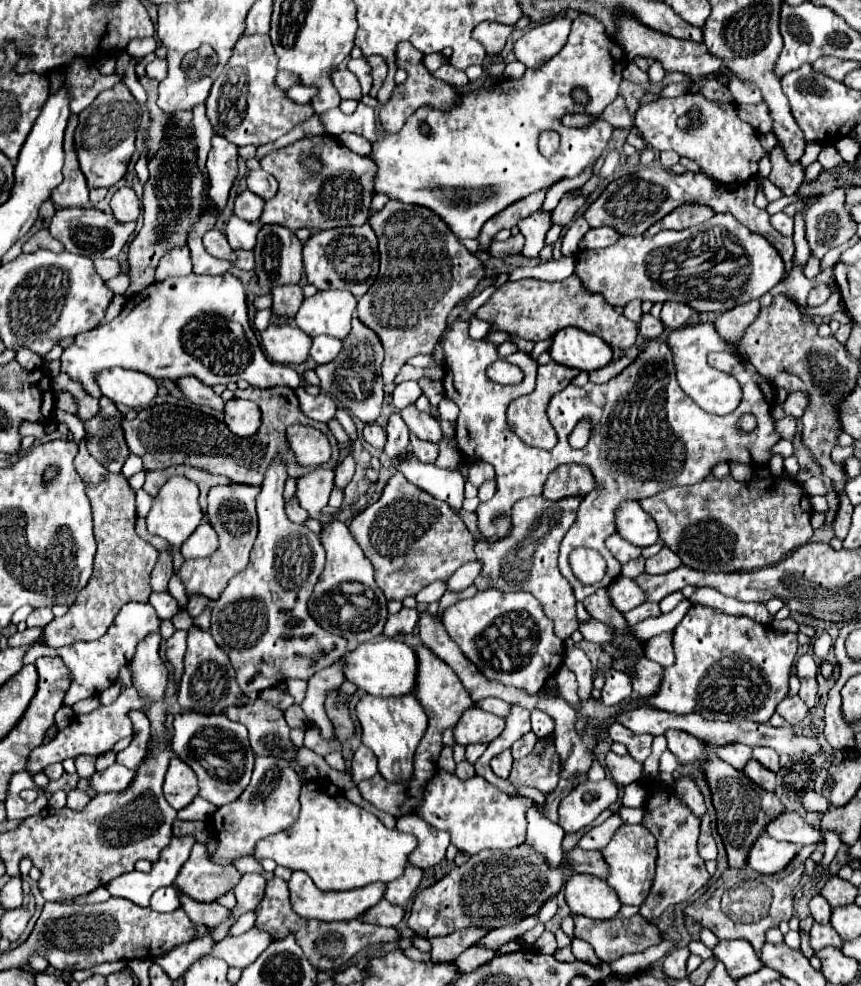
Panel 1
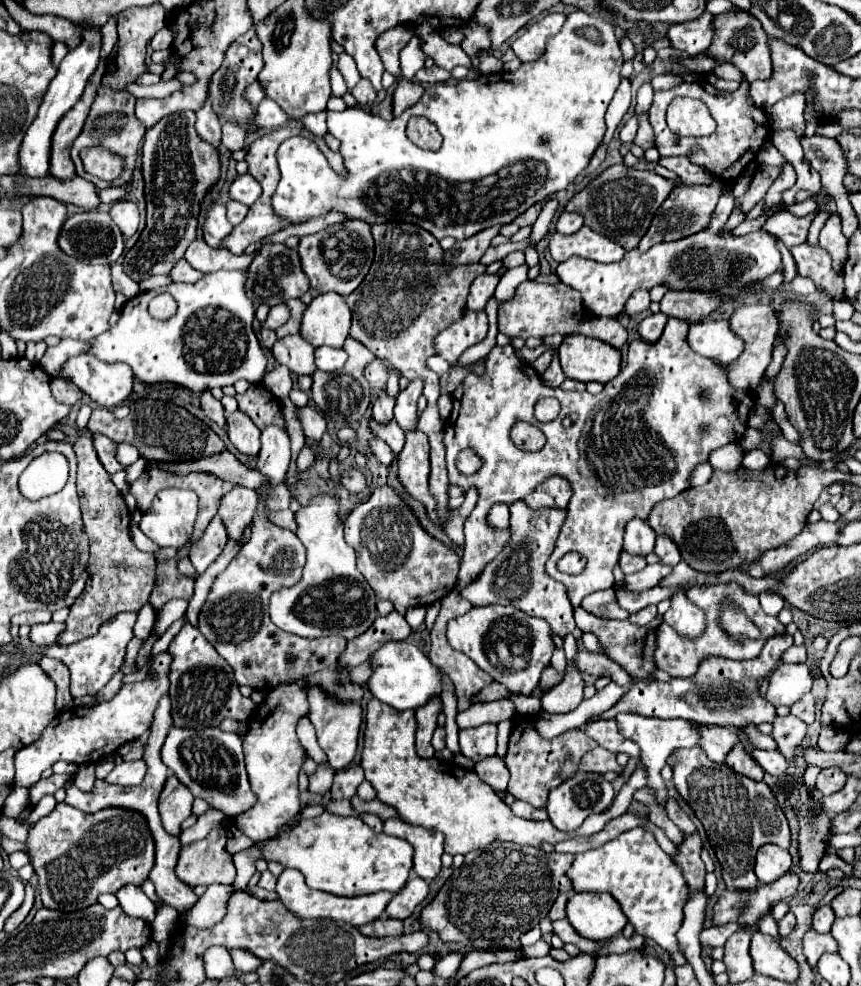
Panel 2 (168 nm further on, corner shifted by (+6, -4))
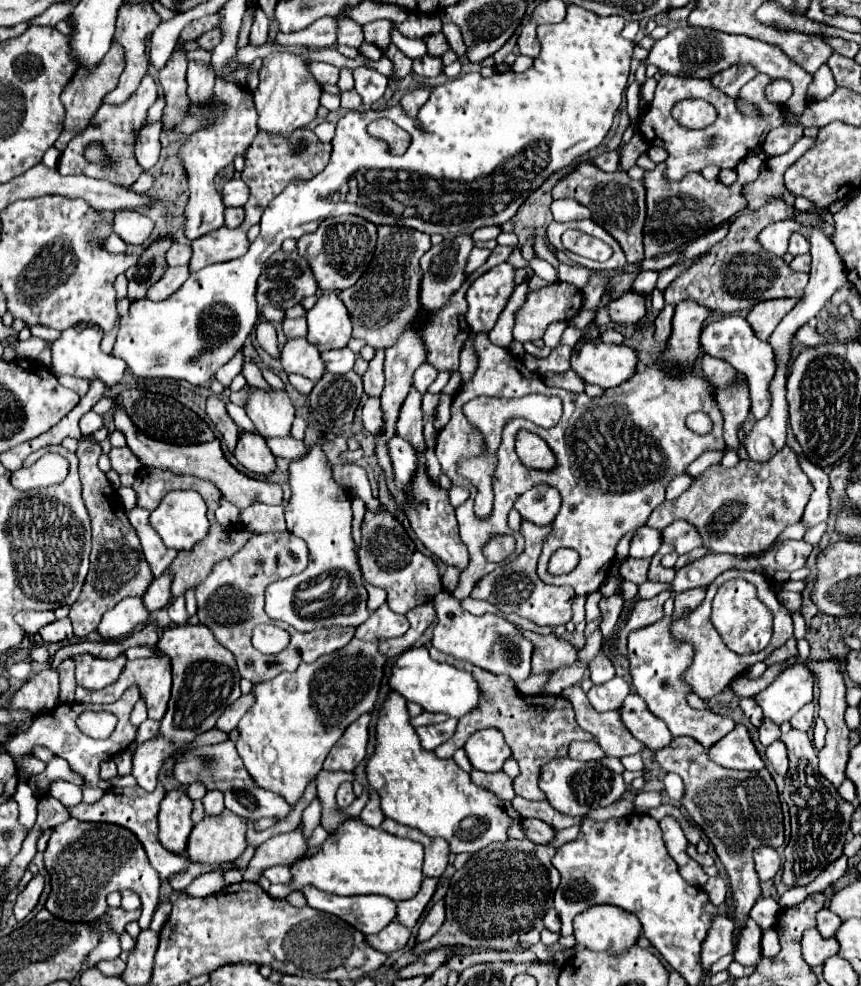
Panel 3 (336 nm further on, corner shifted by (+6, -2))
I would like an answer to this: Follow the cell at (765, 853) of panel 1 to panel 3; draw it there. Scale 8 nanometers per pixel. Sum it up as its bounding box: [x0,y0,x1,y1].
[753,846,781,882]

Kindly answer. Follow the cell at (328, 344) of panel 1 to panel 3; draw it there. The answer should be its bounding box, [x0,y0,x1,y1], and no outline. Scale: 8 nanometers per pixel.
[321,348,357,374]

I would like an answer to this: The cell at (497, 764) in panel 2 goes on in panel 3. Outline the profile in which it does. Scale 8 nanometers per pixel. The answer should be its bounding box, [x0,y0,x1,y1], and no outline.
[471,770,515,800]

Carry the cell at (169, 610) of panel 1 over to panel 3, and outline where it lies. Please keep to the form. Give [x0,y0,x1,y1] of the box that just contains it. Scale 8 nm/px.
[169,596,189,624]

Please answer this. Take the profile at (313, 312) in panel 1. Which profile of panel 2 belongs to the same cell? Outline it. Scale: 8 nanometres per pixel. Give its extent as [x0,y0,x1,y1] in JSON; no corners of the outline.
[301,292,351,348]

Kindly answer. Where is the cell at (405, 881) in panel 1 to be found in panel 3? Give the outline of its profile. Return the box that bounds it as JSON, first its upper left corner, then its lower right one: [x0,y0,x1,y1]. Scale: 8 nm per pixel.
[397,878,437,928]

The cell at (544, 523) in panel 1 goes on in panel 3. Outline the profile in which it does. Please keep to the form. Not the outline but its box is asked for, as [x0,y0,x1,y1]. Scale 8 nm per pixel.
[471,524,575,626]

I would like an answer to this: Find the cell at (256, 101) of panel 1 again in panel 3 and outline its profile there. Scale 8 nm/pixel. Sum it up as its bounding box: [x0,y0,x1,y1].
[249,6,269,46]

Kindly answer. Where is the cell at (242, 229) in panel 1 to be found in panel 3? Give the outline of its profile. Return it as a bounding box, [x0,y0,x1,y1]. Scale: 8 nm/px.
[179,78,257,240]

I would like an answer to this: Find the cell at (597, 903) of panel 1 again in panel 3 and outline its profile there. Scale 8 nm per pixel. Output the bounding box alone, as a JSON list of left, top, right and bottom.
[573,906,643,954]

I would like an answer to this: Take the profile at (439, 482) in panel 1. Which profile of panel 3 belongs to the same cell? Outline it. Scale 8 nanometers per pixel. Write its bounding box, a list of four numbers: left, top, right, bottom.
[363,398,383,434]

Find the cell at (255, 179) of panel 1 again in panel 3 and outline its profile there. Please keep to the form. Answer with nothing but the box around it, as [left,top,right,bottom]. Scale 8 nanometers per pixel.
[221,178,249,208]

